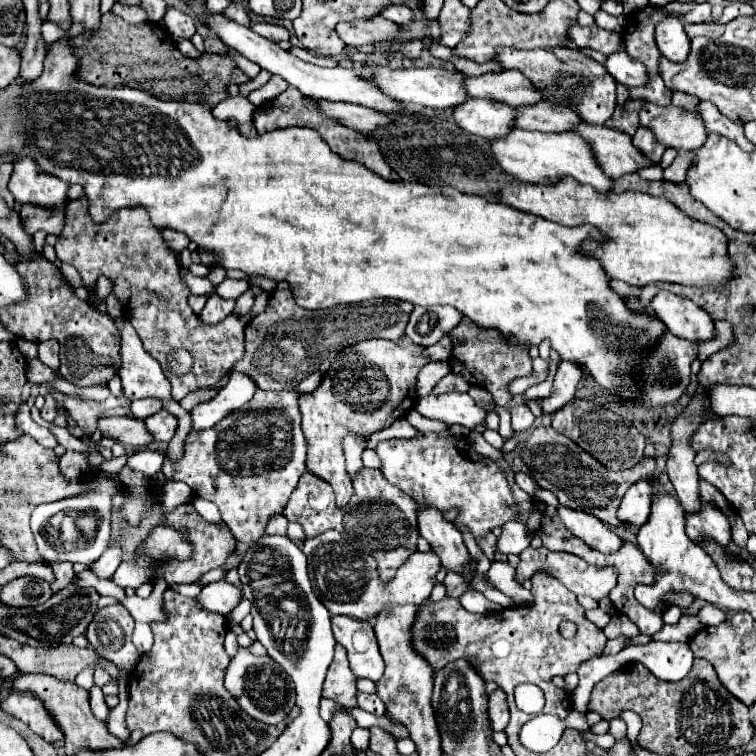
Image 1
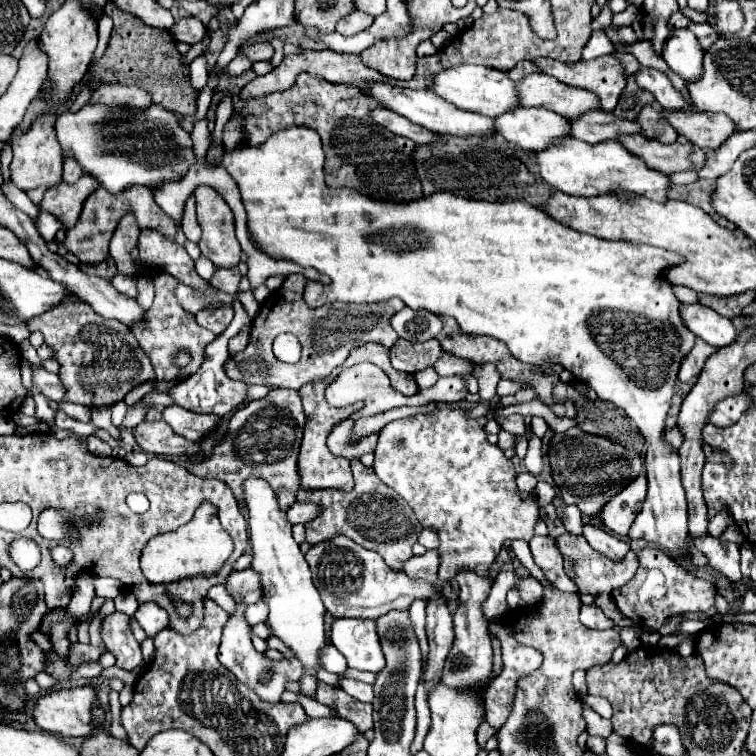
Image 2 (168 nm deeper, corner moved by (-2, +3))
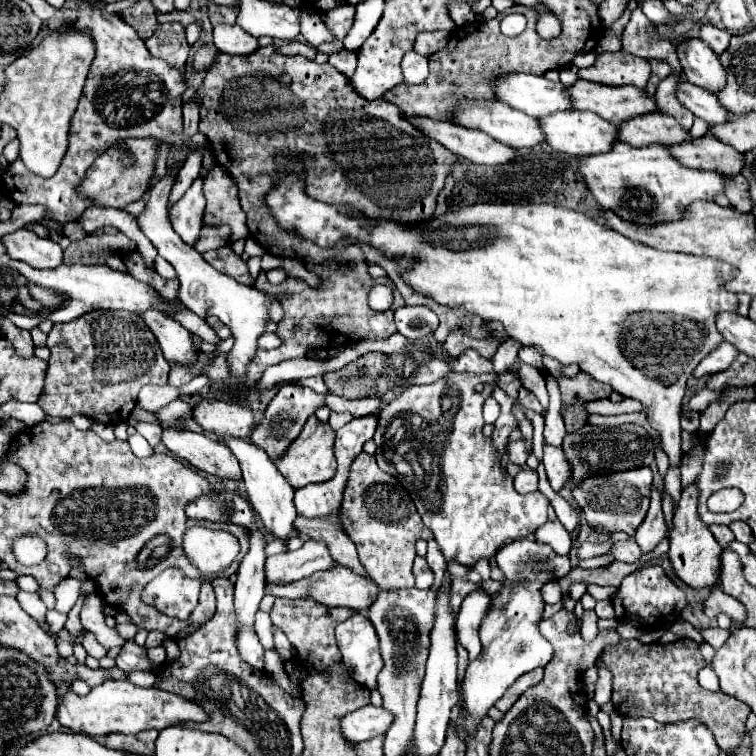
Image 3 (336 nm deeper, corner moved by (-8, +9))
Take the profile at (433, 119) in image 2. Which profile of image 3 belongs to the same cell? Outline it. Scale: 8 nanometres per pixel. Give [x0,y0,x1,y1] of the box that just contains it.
[455,100,545,148]

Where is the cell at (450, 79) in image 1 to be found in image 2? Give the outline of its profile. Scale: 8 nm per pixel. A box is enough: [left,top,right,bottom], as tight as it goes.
[427,66,519,118]

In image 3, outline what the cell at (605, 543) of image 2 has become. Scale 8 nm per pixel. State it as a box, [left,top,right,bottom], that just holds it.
[611,538,643,564]

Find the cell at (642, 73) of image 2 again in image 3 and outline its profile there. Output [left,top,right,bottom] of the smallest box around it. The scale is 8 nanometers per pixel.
[677,82,729,124]

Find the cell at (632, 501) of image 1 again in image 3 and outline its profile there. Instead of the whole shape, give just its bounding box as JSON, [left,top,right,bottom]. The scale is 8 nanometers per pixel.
[573,466,653,534]

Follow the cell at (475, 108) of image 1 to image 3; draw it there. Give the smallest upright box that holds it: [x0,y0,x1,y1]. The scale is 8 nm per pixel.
[541,110,619,156]

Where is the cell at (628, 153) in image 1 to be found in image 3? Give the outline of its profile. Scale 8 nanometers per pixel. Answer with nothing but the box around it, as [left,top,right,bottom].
[669,132,745,174]

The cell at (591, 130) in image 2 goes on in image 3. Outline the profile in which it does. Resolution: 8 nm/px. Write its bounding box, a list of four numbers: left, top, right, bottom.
[619,114,693,146]

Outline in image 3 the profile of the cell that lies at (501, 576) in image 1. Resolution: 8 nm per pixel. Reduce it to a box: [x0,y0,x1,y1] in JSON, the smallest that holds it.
[457,588,491,660]

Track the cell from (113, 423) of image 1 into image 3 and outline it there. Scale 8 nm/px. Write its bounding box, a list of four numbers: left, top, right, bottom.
[163,430,241,480]

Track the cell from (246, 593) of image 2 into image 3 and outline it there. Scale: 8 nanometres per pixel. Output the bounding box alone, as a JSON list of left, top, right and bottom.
[265,540,335,584]

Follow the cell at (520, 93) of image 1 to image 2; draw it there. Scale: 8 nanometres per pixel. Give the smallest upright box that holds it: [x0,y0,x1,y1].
[515,72,599,118]

